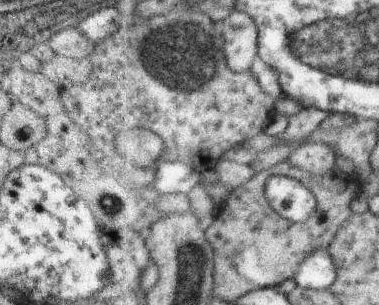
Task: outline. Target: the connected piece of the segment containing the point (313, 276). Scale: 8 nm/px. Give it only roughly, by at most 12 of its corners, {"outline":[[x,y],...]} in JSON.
{"outline":[[332,247],[317,249],[299,270],[305,289],[332,289],[340,276]]}

